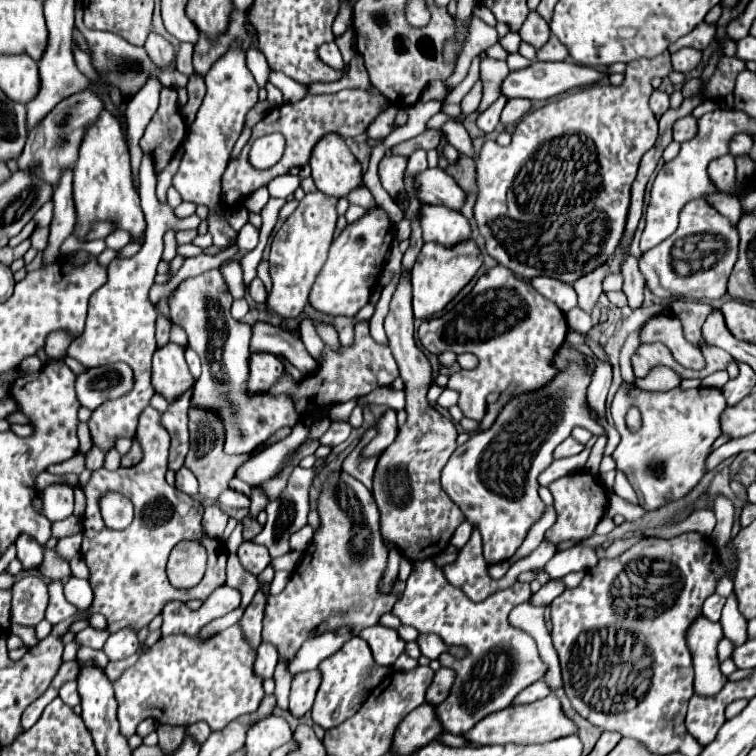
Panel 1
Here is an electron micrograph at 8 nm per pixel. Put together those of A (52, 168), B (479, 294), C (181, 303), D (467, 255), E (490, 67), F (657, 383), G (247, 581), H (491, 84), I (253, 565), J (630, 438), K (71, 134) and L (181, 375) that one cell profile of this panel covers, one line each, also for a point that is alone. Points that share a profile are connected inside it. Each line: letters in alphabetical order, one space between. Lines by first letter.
A K
B
C
D
E H
F
G
I
J
L

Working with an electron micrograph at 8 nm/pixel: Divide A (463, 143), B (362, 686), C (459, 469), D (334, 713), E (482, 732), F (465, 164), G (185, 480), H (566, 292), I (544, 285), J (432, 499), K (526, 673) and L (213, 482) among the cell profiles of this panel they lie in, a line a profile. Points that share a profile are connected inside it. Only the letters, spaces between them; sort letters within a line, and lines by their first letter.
A
B D
C
E
F
G
H I
J
K
L

